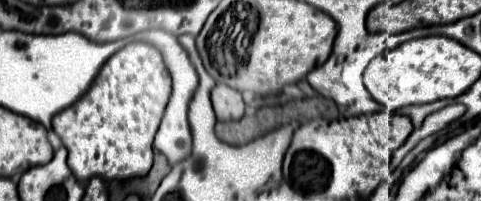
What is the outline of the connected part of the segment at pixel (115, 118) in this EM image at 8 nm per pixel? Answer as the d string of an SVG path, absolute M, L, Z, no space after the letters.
M132 41L114 53L86 95L52 119L52 129L68 149L68 167L80 183L90 177L132 179L152 167L152 141L170 99L170 73L160 51L144 41Z

